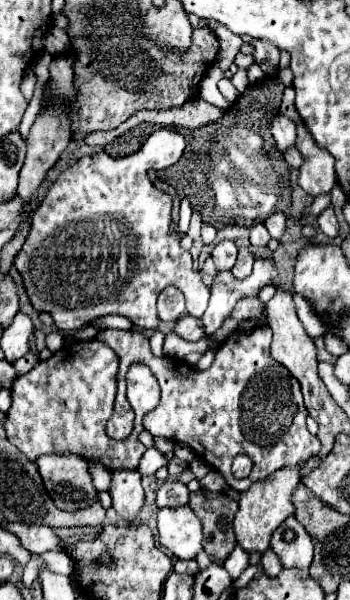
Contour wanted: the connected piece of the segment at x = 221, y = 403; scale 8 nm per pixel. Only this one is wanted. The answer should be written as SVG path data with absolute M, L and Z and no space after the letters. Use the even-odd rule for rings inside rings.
M268 326L246 332L234 330L220 342L212 366L204 372L182 360L172 360L170 356L154 356L148 338L140 332L102 330L98 338L118 354L116 404L106 424L106 432L114 440L124 440L132 432L134 414L126 397L126 373L130 364L138 362L146 364L162 386L162 400L154 412L144 416L144 428L154 438L160 436L190 446L198 458L222 472L230 488L244 492L250 484L266 478L274 470L300 464L318 454L320 440L306 430L308 412L302 402L300 384L268 352L272 340L272 330ZM238 454L248 454L254 462L250 476L242 480L234 478L230 472L230 464Z

